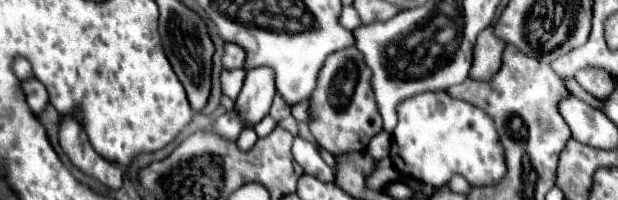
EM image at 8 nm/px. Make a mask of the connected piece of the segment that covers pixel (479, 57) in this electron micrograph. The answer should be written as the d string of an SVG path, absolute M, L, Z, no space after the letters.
M485 28L483 34L477 36L473 48L473 66L469 76L473 80L489 80L501 68L501 54L505 44L493 36L493 28Z

